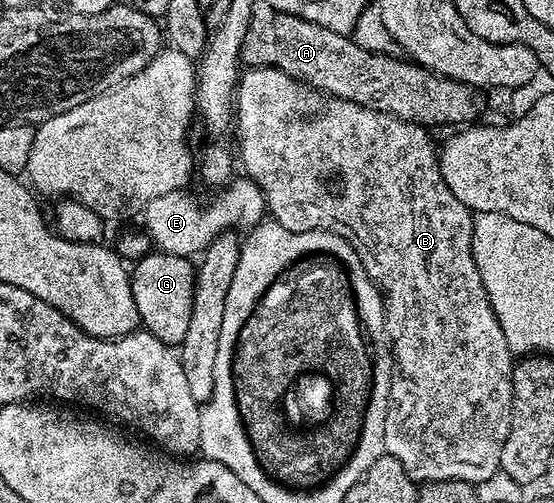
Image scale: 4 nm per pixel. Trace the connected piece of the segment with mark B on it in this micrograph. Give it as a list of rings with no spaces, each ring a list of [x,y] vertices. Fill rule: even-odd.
[[[254,66],[246,69],[244,73],[238,77],[237,88],[235,91],[235,134],[237,130],[237,146],[241,149],[241,158],[239,154],[239,166],[243,169],[244,177],[250,178],[257,187],[263,192],[265,204],[268,213],[271,215],[272,221],[277,222],[283,228],[295,230],[298,228],[308,228],[310,230],[326,230],[332,234],[338,234],[339,237],[345,238],[351,244],[351,248],[355,248],[355,252],[359,252],[359,256],[363,260],[363,268],[367,272],[367,276],[375,285],[381,289],[381,293],[385,300],[385,327],[387,328],[387,336],[391,340],[393,352],[393,383],[391,384],[391,392],[389,393],[389,403],[387,404],[387,429],[383,431],[385,437],[385,452],[391,456],[395,456],[395,460],[399,460],[399,464],[403,464],[403,468],[407,472],[407,476],[411,476],[413,481],[418,484],[426,482],[442,482],[443,480],[463,480],[464,482],[472,482],[474,484],[485,481],[495,475],[501,469],[501,453],[503,452],[503,444],[507,440],[507,432],[511,428],[511,396],[513,395],[513,368],[515,365],[515,355],[509,349],[507,344],[507,336],[503,336],[503,328],[499,324],[499,320],[495,316],[495,312],[491,308],[491,300],[487,296],[487,292],[483,288],[483,280],[479,276],[479,268],[473,259],[473,220],[474,211],[462,204],[459,200],[455,200],[455,196],[451,192],[451,188],[447,188],[447,184],[441,175],[441,164],[439,161],[439,150],[429,139],[430,131],[424,125],[418,124],[408,118],[397,118],[393,114],[387,114],[384,110],[374,110],[372,106],[360,106],[354,102],[343,102],[340,100],[325,100],[320,104],[317,100],[318,95],[311,92],[310,87],[296,82],[295,79],[289,78],[283,72],[278,70],[267,70],[261,66]]]

